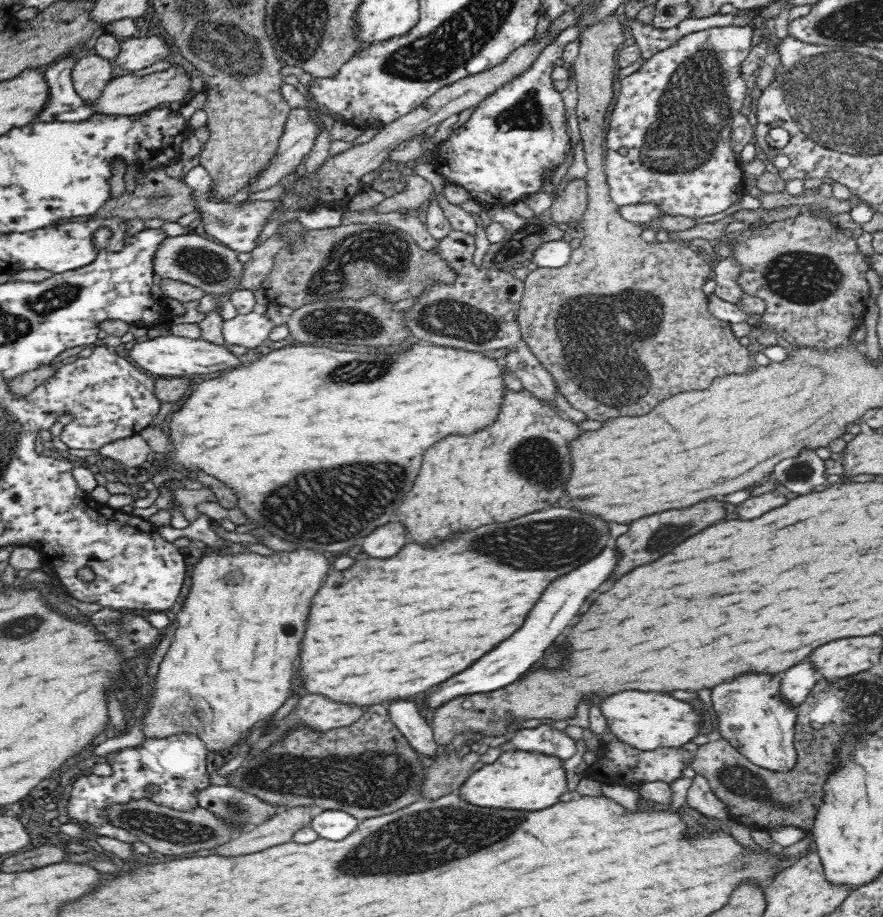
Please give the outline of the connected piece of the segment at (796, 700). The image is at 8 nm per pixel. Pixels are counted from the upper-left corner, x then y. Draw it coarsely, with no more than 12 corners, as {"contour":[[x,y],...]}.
{"contour":[[810,662],[784,672],[780,694],[797,708],[806,700],[818,674]]}

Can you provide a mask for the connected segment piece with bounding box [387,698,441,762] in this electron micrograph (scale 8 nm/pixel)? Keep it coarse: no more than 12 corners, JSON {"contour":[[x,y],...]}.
{"contour":[[413,699],[392,700],[388,714],[429,762],[440,752]]}

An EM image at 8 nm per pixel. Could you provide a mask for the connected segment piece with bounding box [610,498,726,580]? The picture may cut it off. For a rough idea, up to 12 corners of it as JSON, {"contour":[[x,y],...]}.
{"contour":[[698,502],[633,521],[612,543],[620,578],[726,516]]}

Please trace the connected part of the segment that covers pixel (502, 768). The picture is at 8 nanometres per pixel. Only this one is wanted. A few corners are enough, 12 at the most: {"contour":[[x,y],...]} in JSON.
{"contour":[[508,750],[462,783],[474,806],[542,810],[567,792],[564,761]]}

